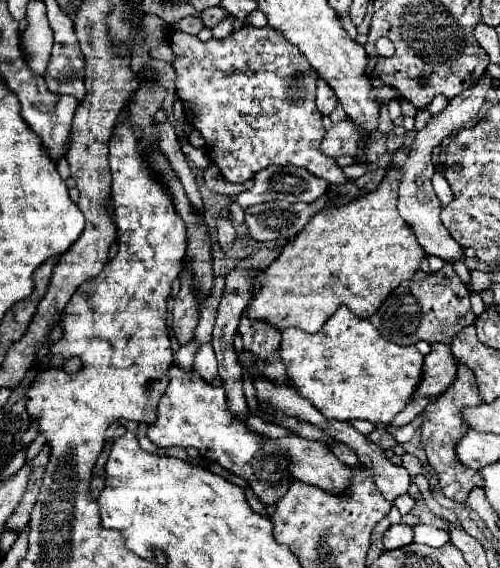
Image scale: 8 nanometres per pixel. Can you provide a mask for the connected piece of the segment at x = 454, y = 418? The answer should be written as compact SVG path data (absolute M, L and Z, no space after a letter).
M457 362L457 378L441 396L437 396L437 400L427 404L425 422L421 426L421 446L425 448L431 468L439 476L439 488L445 492L447 498L451 498L455 502L467 502L469 492L475 486L483 484L481 474L477 470L465 468L453 452L453 444L457 444L457 440L469 430L469 428L465 428L465 424L461 420L461 408L473 406L473 404L481 404L481 400L477 396L477 388L475 388L475 376L473 376L473 372L469 372L469 368L465 368L463 362Z

